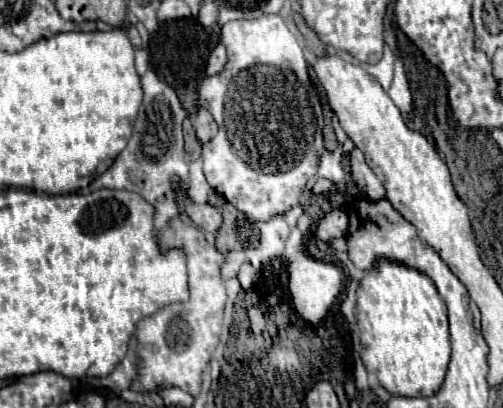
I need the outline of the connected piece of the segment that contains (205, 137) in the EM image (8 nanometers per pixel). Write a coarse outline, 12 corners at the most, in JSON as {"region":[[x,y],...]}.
{"region":[[200,107],[194,119],[198,141],[206,143],[216,135],[218,125]]}

